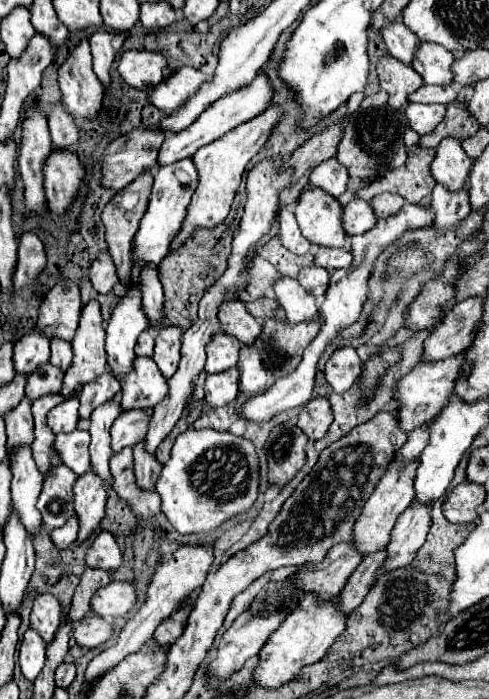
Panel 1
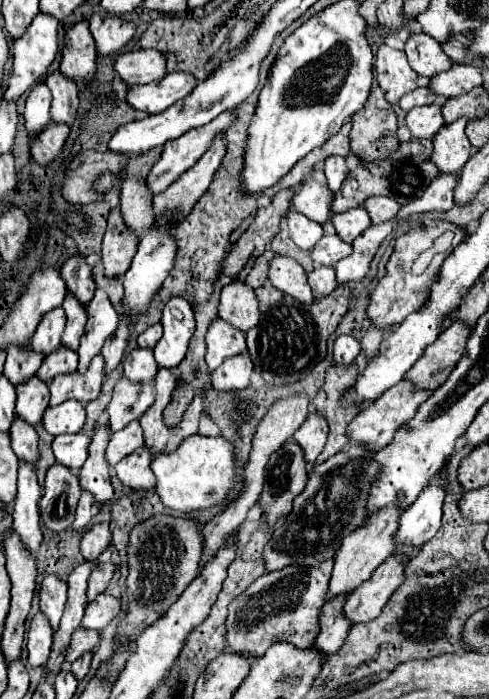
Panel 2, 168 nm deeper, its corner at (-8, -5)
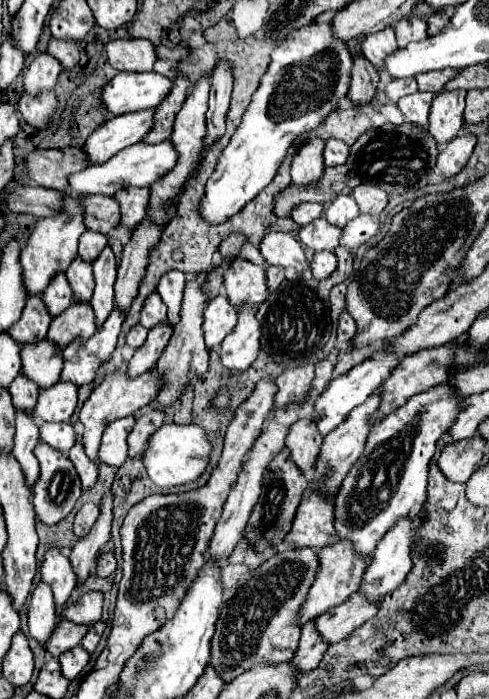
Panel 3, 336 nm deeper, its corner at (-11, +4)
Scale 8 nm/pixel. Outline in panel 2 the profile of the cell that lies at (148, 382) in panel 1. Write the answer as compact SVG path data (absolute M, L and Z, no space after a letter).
M136 349L128 353L122 363L122 369L124 377L130 379L132 383L154 383L158 375L154 353L148 349Z

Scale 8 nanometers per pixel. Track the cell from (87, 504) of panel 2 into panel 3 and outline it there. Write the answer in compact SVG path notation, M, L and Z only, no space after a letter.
M77 440L75 446L69 450L69 460L73 462L73 466L79 474L83 488L93 486L95 480L97 480L97 464L85 454L85 448L83 448L81 440Z

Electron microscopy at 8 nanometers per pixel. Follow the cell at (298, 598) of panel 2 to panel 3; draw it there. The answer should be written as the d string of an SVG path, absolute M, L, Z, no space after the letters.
M311 548L283 550L259 568L251 570L249 576L237 586L233 598L229 598L223 606L211 640L209 664L225 682L231 682L255 664L279 664L293 658L301 636L301 628L295 626L297 610L315 580L317 566L319 558Z

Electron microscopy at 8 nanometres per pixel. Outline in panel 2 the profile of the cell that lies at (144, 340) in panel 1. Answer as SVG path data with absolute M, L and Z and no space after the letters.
M158 323L158 325L152 325L152 327L148 327L144 333L138 335L138 347L154 349L160 339L162 339L162 325Z

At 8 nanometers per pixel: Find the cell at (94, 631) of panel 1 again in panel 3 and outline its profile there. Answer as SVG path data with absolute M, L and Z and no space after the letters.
M61 620L61 622L53 628L49 640L45 642L45 650L47 650L53 658L59 658L63 652L75 648L75 646L81 642L81 638L87 634L87 630L89 630L89 626L79 626L79 624Z

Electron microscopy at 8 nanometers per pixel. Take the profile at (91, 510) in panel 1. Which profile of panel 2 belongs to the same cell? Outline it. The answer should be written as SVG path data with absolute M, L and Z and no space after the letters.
M102 425L100 431L96 431L96 435L92 437L88 459L78 475L80 487L88 491L98 505L106 505L114 499L114 487L110 481L110 465L104 455L108 439L110 439L110 431L106 425Z

